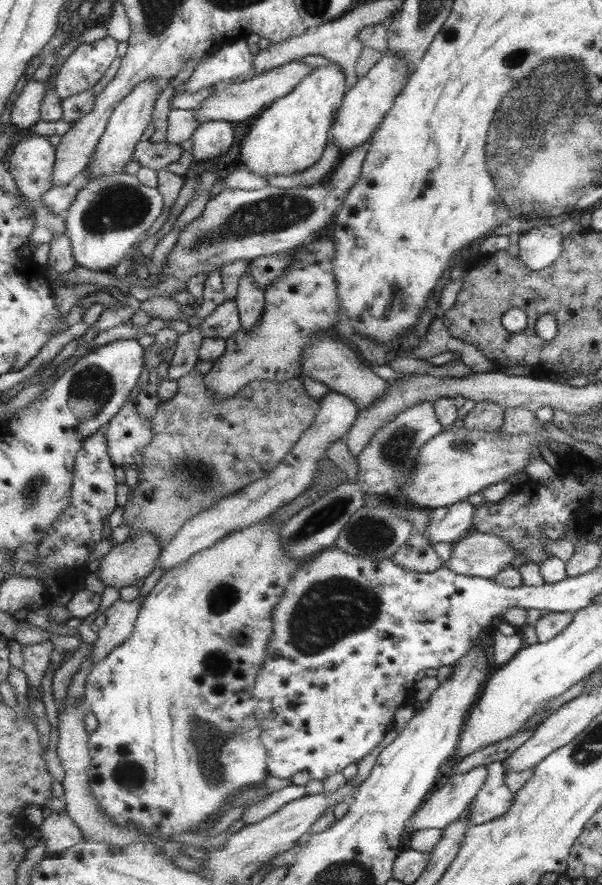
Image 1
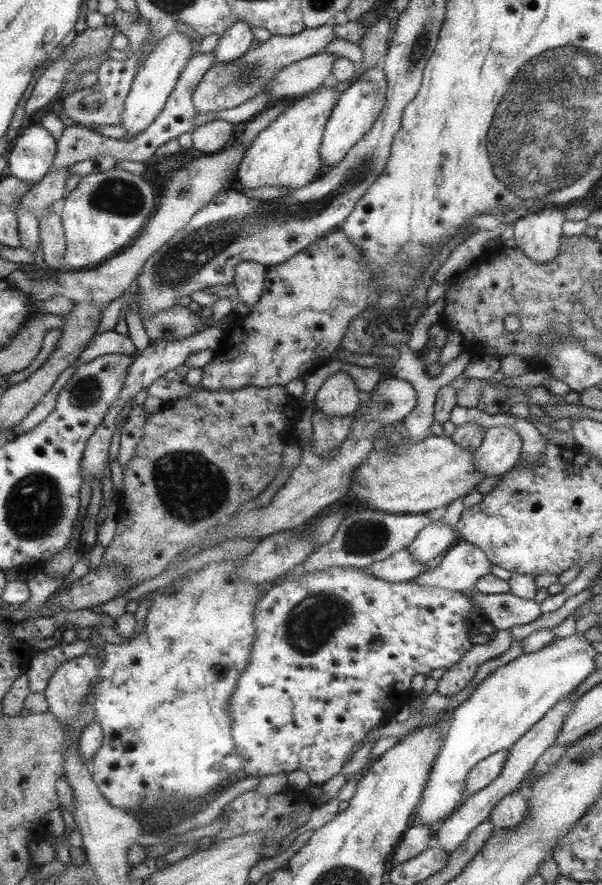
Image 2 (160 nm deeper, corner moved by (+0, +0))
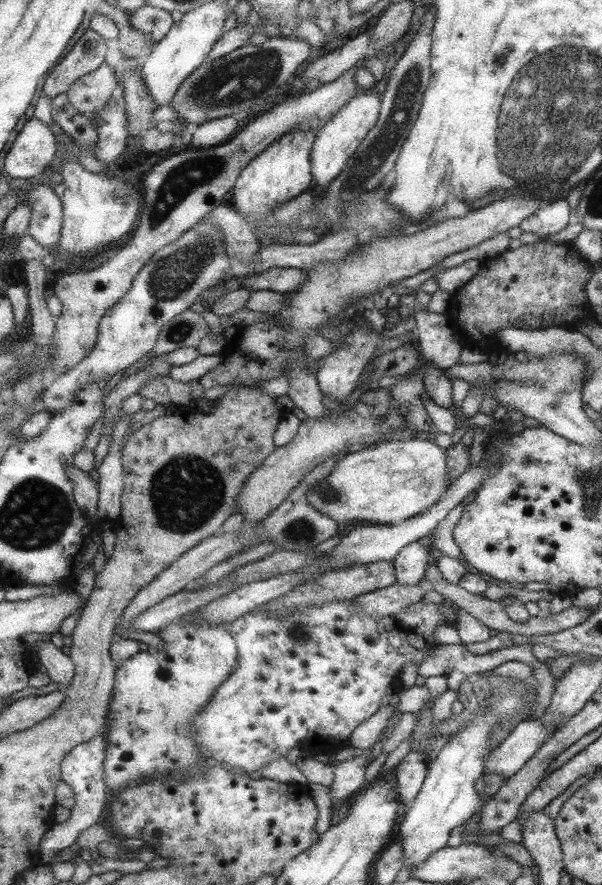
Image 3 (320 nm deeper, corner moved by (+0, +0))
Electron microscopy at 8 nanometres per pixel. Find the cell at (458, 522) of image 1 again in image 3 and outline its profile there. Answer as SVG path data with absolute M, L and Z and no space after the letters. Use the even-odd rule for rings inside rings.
M413 542L403 548L401 553L394 560L396 565L396 584L413 586L420 584L424 578L427 565L436 562L432 546L423 546L419 542Z

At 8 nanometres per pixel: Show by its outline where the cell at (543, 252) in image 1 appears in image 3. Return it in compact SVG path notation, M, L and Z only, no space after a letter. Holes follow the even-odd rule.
M556 198L522 220L518 227L522 232L531 232L540 240L547 240L550 234L559 232L568 225L567 218L570 212L565 198Z

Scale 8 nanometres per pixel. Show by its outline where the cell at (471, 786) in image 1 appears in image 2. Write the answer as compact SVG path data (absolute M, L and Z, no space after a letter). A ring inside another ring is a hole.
M499 751L489 755L488 759L482 760L466 780L466 792L464 792L464 799L462 804L473 794L487 788L492 780L497 778L501 769L504 767L505 759L507 758L507 751Z

